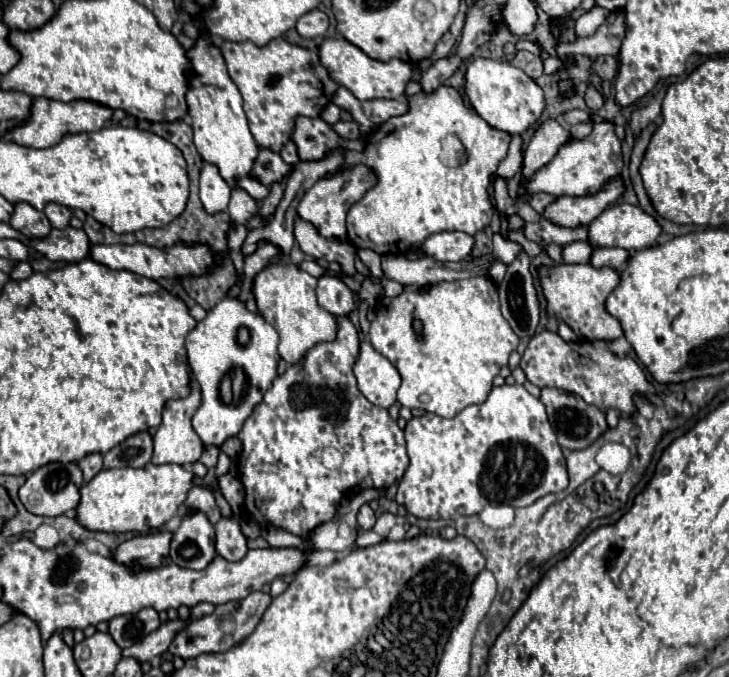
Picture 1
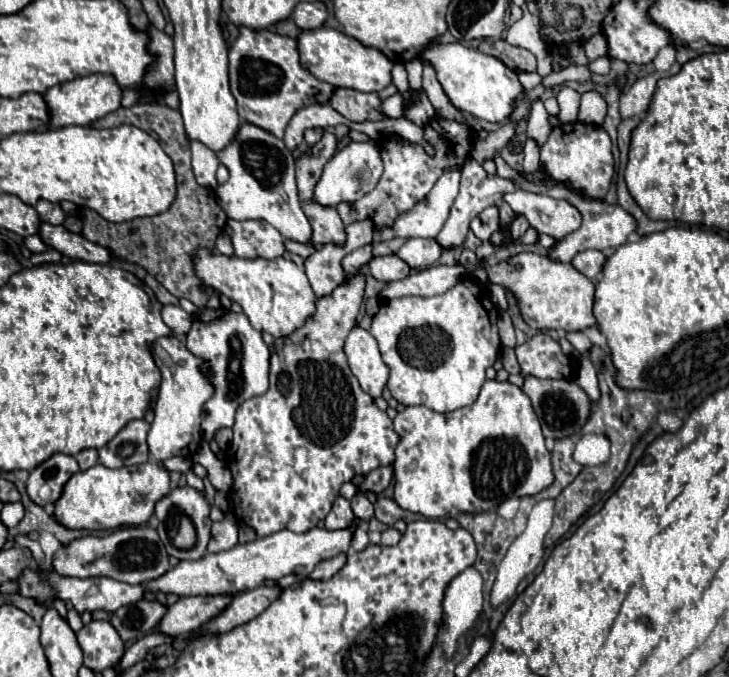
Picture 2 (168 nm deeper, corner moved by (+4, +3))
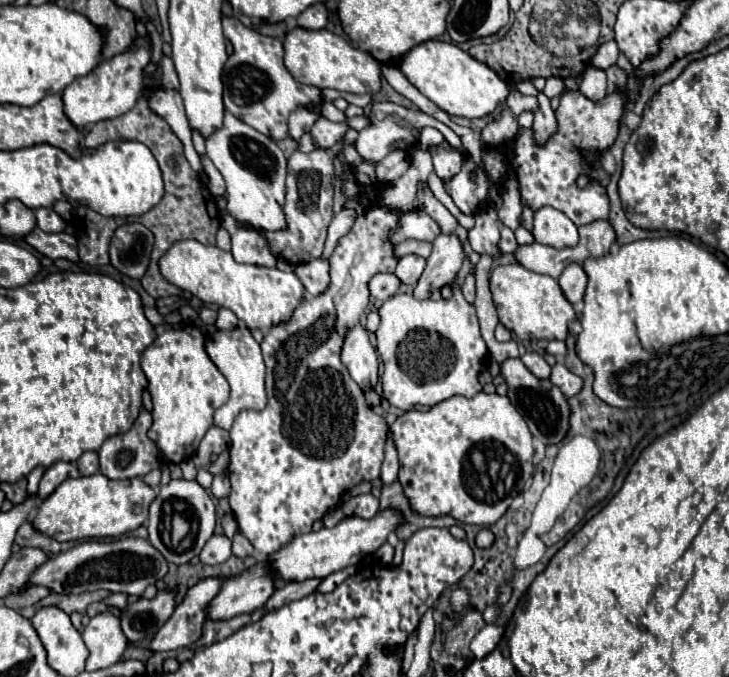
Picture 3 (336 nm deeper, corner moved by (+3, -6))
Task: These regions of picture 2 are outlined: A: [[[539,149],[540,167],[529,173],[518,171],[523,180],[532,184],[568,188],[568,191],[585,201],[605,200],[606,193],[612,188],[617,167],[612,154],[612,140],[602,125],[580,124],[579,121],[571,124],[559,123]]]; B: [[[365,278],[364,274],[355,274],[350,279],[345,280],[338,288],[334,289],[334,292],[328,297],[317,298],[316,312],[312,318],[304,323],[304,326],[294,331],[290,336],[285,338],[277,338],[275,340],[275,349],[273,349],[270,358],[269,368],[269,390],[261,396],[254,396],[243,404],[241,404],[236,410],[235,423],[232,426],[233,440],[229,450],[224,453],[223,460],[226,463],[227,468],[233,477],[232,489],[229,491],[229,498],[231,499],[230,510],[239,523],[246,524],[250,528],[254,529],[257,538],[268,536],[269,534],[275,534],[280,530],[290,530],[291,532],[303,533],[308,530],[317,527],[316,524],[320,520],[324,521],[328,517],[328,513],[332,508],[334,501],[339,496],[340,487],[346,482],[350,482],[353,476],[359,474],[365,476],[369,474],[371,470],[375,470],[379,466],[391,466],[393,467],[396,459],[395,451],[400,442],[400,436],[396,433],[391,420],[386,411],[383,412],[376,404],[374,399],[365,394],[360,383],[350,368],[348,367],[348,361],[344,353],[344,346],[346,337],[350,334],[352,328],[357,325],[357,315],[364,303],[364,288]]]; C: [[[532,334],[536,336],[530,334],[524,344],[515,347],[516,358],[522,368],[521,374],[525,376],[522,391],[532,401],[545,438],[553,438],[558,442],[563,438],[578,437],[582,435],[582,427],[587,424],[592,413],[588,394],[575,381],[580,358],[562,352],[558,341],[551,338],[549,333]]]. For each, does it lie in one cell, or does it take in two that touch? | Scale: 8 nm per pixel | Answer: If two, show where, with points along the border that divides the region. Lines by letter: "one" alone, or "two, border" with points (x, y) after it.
A: one
B: one
C: two, border (525, 377), (561, 378), (574, 381)

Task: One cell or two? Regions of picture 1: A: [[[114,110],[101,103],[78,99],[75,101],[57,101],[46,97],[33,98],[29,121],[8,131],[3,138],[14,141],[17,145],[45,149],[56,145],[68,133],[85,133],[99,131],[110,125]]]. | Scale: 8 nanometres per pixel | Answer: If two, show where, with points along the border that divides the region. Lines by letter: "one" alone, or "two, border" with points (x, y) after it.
A: one

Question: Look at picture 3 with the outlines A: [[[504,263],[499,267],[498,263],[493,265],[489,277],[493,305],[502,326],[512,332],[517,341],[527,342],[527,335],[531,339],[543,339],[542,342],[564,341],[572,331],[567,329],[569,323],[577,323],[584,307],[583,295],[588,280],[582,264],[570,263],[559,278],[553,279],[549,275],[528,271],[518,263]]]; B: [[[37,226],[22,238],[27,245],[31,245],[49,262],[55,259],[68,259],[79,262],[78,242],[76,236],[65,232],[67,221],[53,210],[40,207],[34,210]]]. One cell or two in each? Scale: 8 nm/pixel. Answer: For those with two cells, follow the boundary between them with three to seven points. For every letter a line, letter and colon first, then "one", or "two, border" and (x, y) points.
A: two, border (556, 279), (564, 298), (578, 315)
B: two, border (36, 226), (47, 232), (63, 230)

